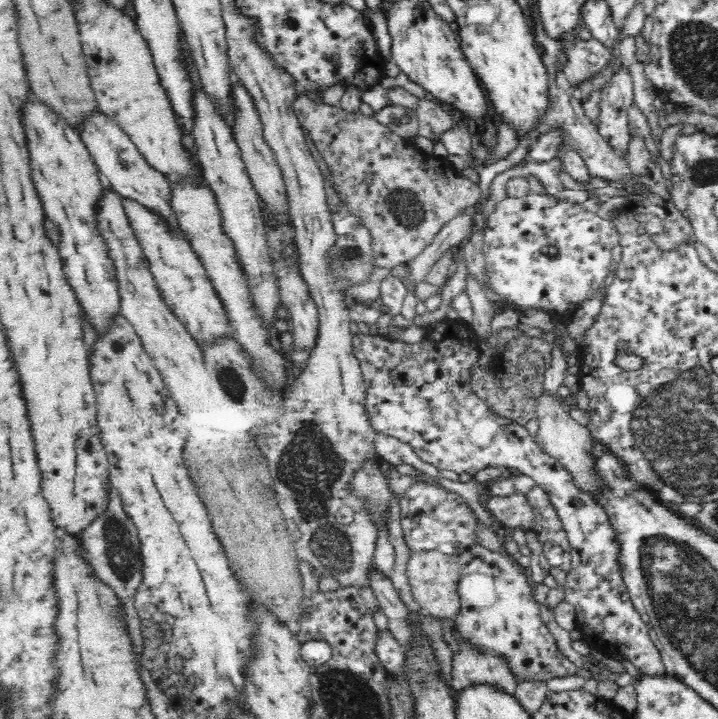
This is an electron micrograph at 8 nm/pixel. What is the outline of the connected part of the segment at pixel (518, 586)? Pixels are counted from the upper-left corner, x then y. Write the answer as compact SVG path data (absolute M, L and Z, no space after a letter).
M476 545L460 555L457 564L461 572L458 584L460 615L448 622L456 647L466 645L479 656L498 658L507 666L517 685L524 681L546 684L552 678L584 673L558 649L554 636L540 616L536 592L532 592L523 568L512 558Z

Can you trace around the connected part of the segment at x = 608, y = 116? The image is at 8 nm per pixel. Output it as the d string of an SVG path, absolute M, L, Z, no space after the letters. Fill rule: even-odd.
M626 37L620 43L620 66L618 70L614 72L614 76L606 88L602 90L602 114L600 114L600 126L599 133L606 139L606 142L613 148L619 148L619 150L626 150L628 140L628 111L633 106L633 77L632 77L632 65L637 64L638 48L636 48L636 40L634 37Z

